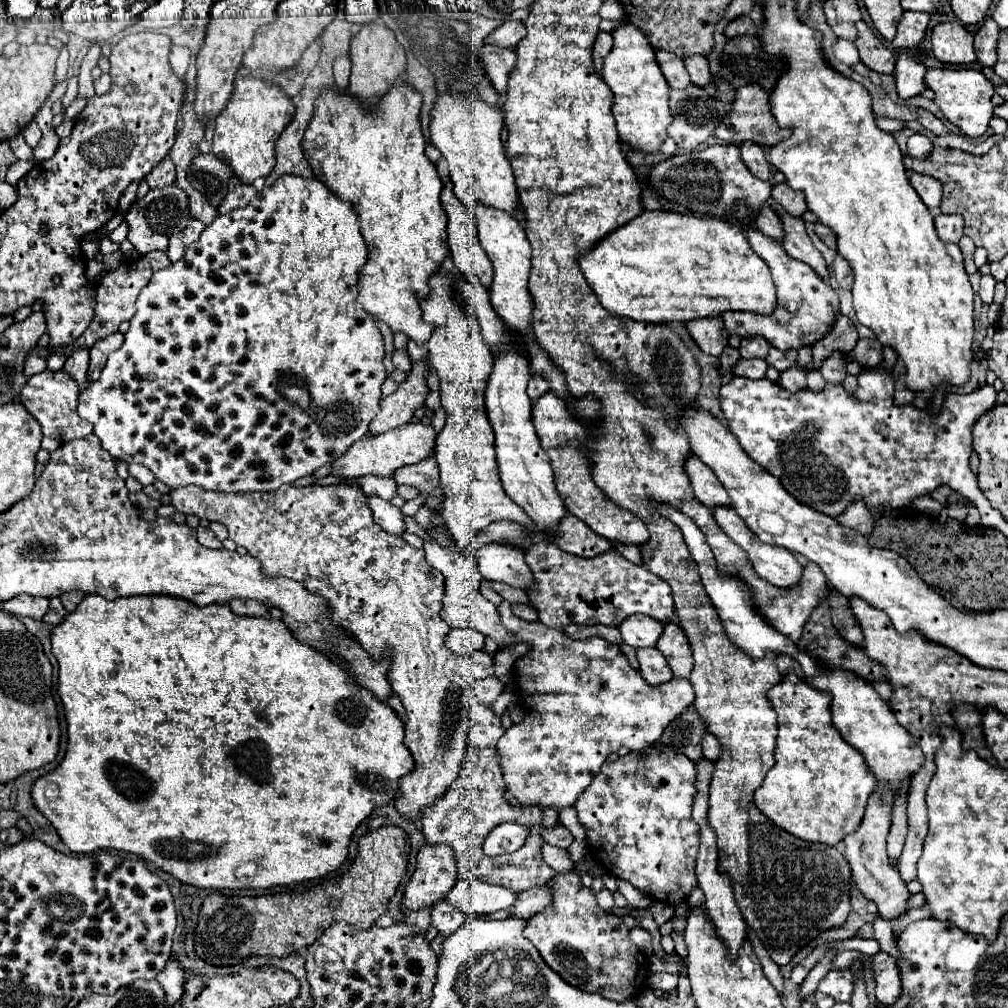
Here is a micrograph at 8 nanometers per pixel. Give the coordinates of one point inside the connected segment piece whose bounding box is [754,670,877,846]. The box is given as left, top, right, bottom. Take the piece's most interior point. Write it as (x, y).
(817, 790)

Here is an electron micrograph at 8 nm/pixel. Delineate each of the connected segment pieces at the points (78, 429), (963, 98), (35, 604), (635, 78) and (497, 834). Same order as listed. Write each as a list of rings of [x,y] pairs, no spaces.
[[[51,370],[31,376],[21,390],[21,402],[37,418],[37,422],[43,428],[43,434],[55,438],[59,444],[65,444],[75,438],[85,438],[93,432],[91,422],[79,418],[77,414],[77,398],[79,388],[75,386],[75,382],[71,382],[71,378],[67,378],[63,372],[51,372]]]
[[[927,70],[925,82],[935,92],[933,100],[941,108],[945,118],[961,128],[963,134],[967,134],[969,138],[983,136],[989,128],[989,120],[993,118],[993,108],[1005,102],[999,94],[995,94],[993,84],[977,70]]]
[[[27,594],[1,602],[1,608],[5,612],[9,612],[13,616],[29,616],[35,620],[43,618],[43,614],[47,612],[47,606],[49,606],[47,598],[35,598],[35,596],[27,596]]]
[[[623,24],[613,30],[613,50],[603,60],[601,76],[605,84],[613,90],[613,116],[617,122],[619,140],[635,150],[643,152],[659,152],[661,144],[667,138],[667,128],[671,124],[669,112],[669,84],[661,74],[661,68],[655,62],[653,46],[647,36],[635,28],[633,24]]]
[[[503,824],[491,830],[491,834],[485,838],[483,850],[489,856],[499,856],[505,852],[515,852],[527,838],[527,832],[519,824]]]

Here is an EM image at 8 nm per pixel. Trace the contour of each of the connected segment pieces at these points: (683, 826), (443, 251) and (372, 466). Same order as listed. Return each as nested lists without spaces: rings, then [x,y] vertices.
[[[649,746],[643,752],[629,752],[613,764],[603,764],[591,786],[575,802],[579,822],[587,830],[587,848],[597,864],[605,872],[631,882],[653,900],[669,906],[687,900],[691,890],[699,886],[695,878],[699,828],[691,820],[695,776],[695,764],[685,754],[675,754],[669,746]]]
[[[405,82],[393,86],[389,94],[381,98],[381,104],[377,102],[373,110],[365,110],[359,102],[351,100],[349,94],[323,90],[301,146],[303,154],[309,158],[313,176],[321,178],[343,200],[349,200],[357,206],[361,234],[369,246],[369,262],[361,270],[361,292],[357,302],[369,312],[369,316],[385,322],[393,332],[401,332],[415,344],[423,346],[431,338],[431,326],[421,322],[419,300],[429,296],[429,278],[449,256],[449,244],[447,216],[441,206],[443,182],[435,164],[431,164],[425,156],[419,110],[421,94]]]
[[[407,422],[403,426],[391,428],[383,434],[367,434],[361,440],[357,440],[343,456],[339,456],[335,462],[331,462],[331,474],[339,478],[359,478],[359,476],[393,476],[393,472],[401,466],[415,464],[419,460],[425,460],[435,446],[435,430],[431,424],[423,422]]]

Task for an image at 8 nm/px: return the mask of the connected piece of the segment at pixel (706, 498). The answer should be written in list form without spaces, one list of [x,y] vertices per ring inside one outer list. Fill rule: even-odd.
[[[687,456],[685,460],[685,472],[689,476],[691,488],[701,504],[713,508],[713,506],[731,506],[729,496],[717,476],[711,468],[707,468],[697,456]]]

